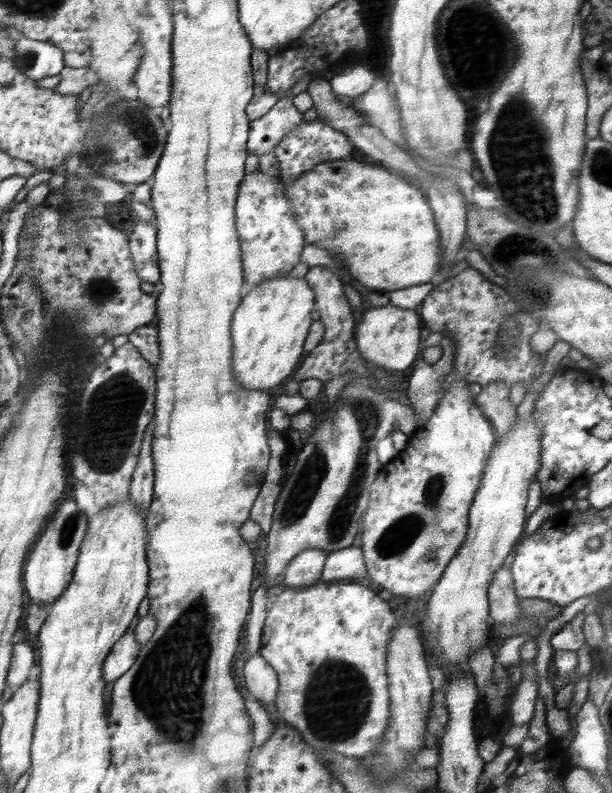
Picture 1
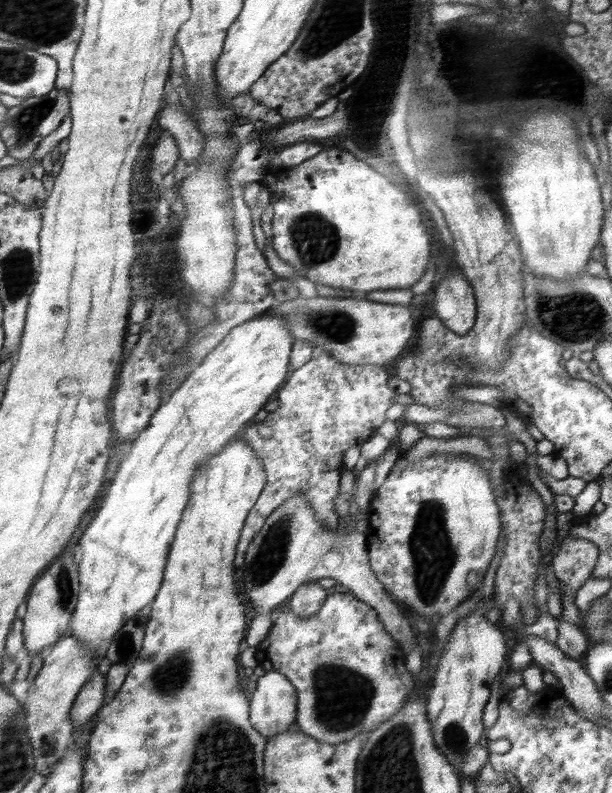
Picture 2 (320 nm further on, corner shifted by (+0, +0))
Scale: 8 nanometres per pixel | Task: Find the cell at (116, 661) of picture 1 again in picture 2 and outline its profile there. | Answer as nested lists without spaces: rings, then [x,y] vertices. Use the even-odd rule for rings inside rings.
[[[103,668],[97,669],[95,674],[88,679],[75,700],[71,710],[71,722],[74,726],[82,726],[93,719],[92,714],[98,713],[103,706],[105,693],[106,671]]]

